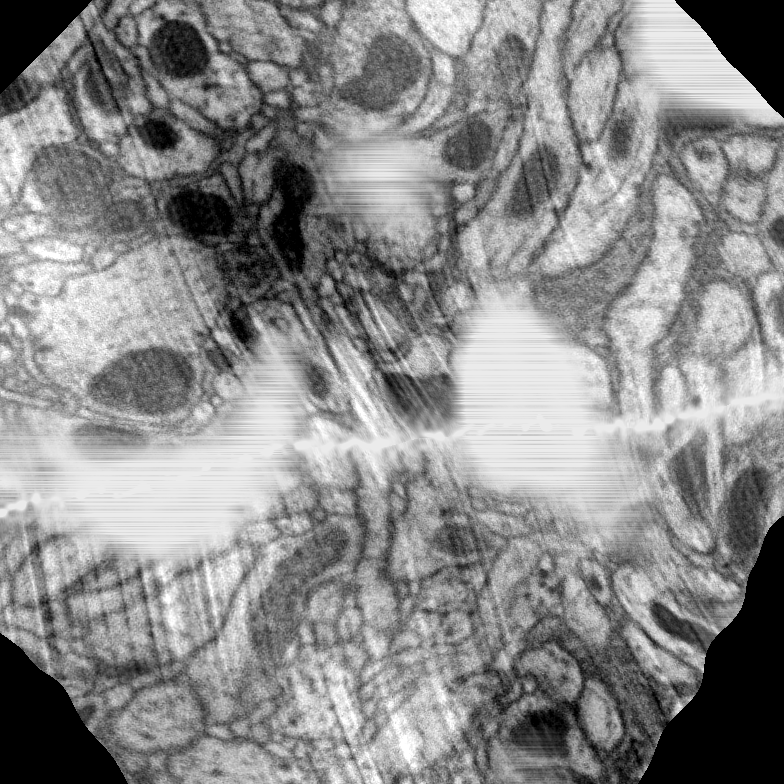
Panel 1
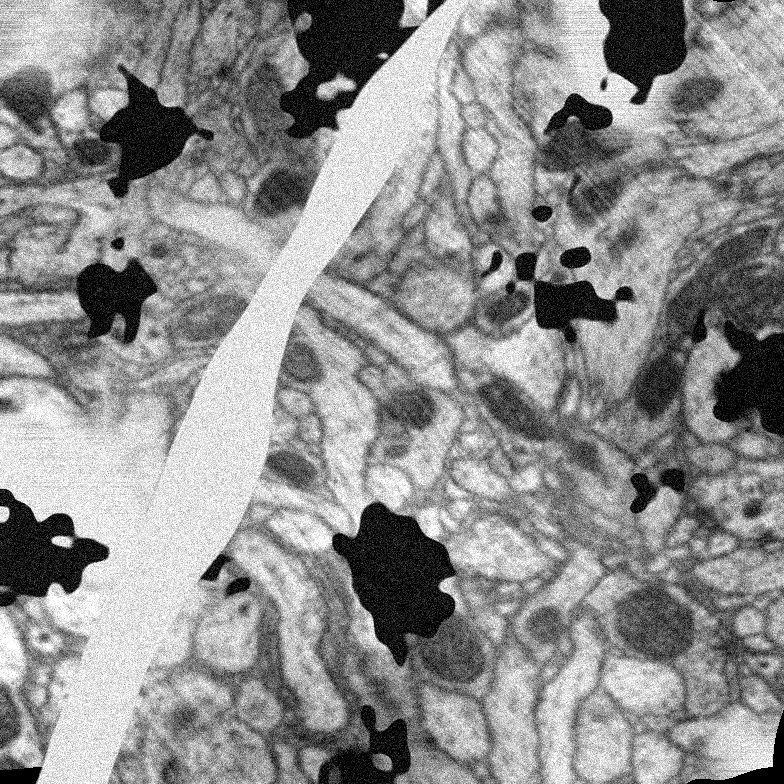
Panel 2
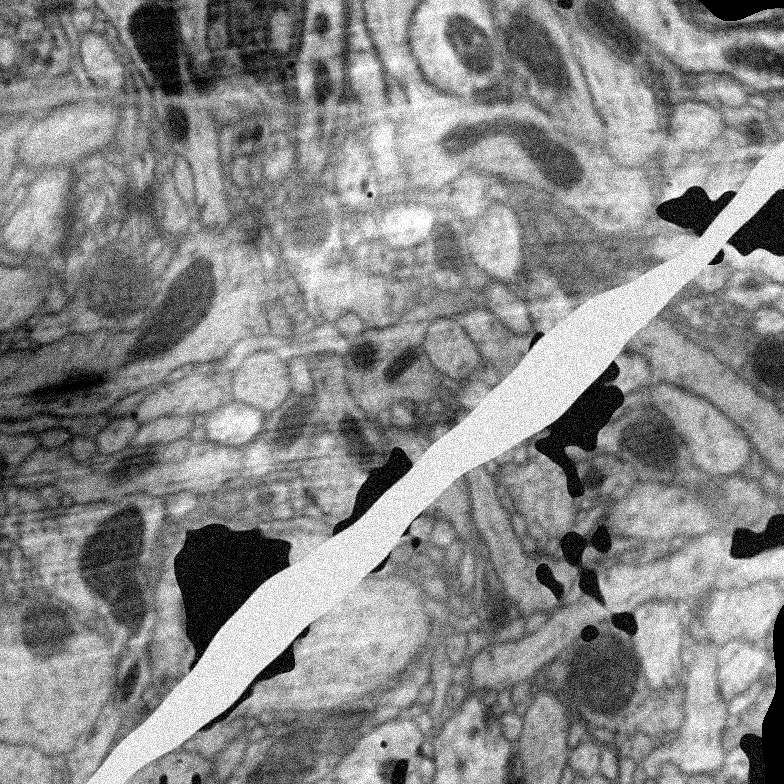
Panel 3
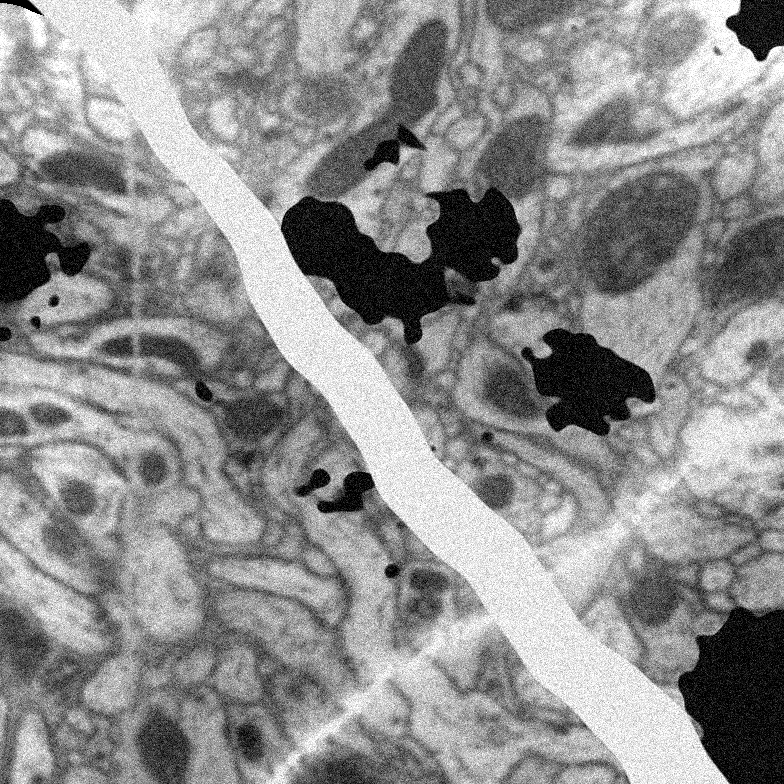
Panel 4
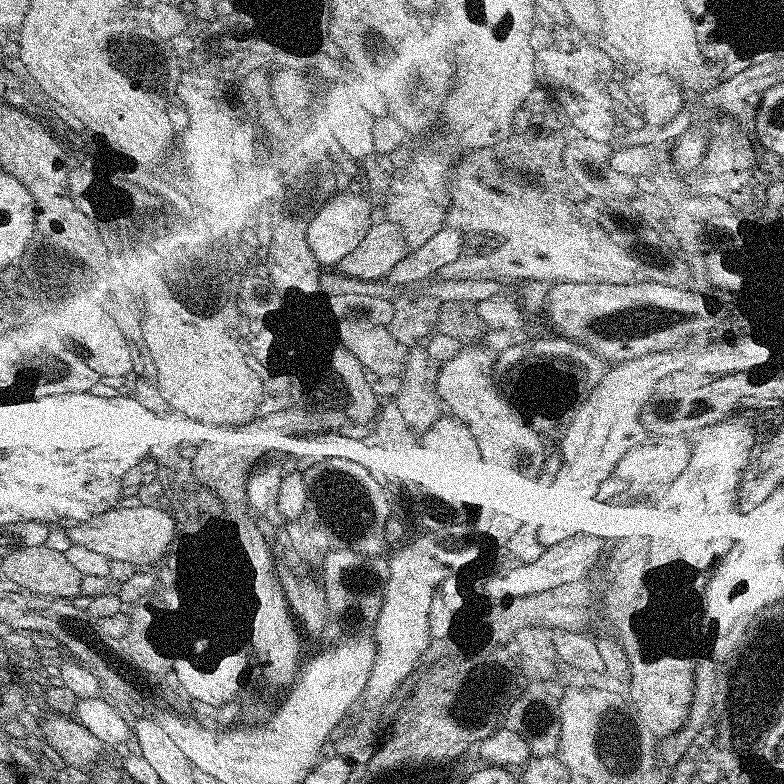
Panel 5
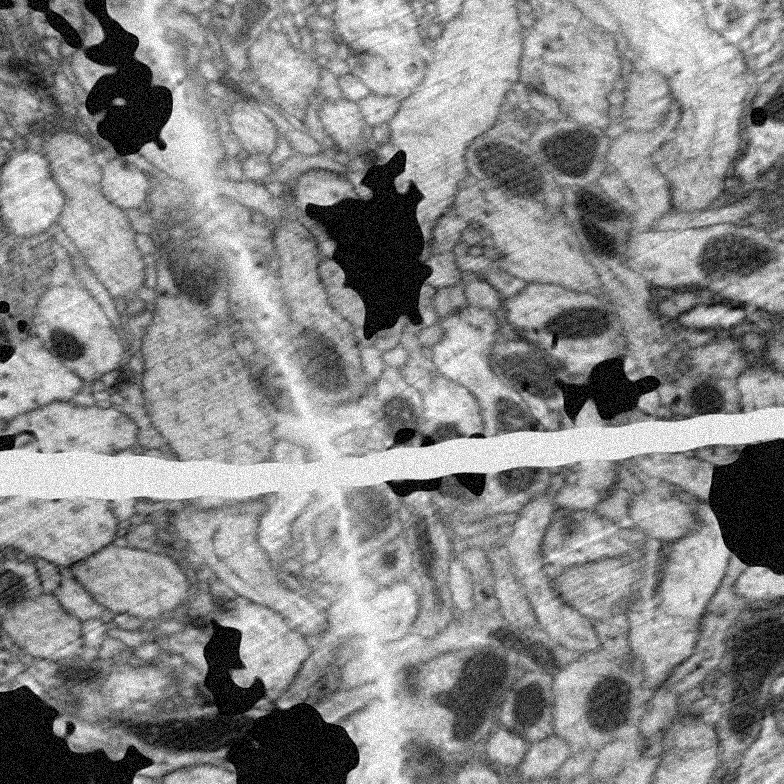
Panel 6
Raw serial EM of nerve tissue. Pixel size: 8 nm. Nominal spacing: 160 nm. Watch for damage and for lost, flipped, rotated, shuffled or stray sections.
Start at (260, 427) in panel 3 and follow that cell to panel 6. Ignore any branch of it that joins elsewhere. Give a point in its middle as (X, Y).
(325, 197)

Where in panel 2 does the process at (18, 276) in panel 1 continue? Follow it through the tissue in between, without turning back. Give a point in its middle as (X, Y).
(721, 213)

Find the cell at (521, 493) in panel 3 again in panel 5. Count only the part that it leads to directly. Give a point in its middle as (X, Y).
(349, 499)

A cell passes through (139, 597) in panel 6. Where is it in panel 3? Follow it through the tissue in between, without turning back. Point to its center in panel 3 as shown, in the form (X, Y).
(545, 745)

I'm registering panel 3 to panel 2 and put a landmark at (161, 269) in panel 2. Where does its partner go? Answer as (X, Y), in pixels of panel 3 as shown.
(269, 156)

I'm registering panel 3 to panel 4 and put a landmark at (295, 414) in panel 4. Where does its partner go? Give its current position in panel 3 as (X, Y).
(380, 298)

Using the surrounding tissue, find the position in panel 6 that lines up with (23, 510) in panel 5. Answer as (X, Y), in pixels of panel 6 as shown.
(5, 549)

